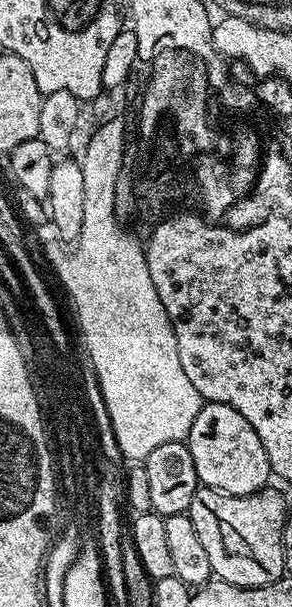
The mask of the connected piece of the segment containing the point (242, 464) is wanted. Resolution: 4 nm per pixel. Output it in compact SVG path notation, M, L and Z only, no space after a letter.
M203 403L188 437L192 462L196 462L196 474L201 487L215 488L229 496L247 496L262 491L271 483L272 473L268 454L264 454L264 442L248 426L244 414L236 414L227 404Z

